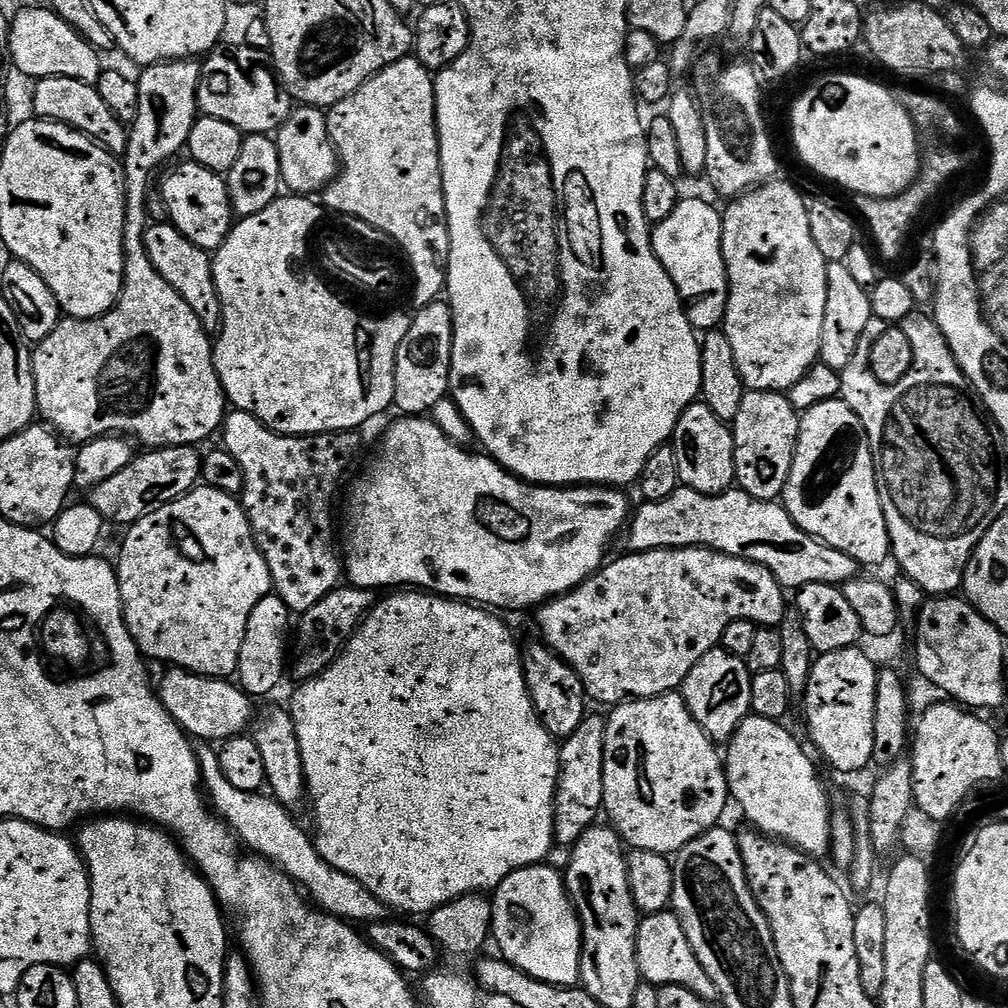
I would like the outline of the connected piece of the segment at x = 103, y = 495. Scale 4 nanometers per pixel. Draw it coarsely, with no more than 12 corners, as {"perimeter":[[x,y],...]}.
{"perimeter":[[195,447],[137,455],[91,489],[105,521],[131,526],[197,487]]}

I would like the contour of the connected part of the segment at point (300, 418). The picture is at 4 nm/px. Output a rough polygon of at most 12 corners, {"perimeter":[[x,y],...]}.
{"perimeter":[[281,194],[212,256],[227,403],[282,436],[394,404],[412,319],[310,267]]}

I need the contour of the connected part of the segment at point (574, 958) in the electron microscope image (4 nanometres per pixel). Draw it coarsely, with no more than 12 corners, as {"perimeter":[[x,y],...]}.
{"perimeter":[[524,867],[492,894],[514,967],[579,983],[581,924],[563,873]]}

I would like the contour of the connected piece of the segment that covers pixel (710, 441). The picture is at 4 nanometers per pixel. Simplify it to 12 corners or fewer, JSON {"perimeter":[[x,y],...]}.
{"perimeter":[[697,402],[670,447],[683,487],[733,487],[732,430]]}

